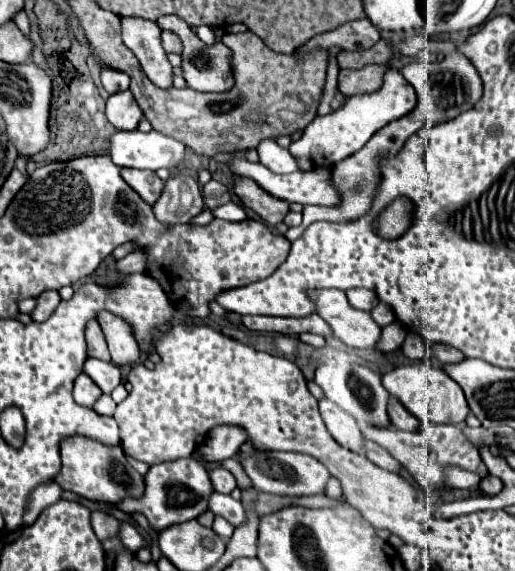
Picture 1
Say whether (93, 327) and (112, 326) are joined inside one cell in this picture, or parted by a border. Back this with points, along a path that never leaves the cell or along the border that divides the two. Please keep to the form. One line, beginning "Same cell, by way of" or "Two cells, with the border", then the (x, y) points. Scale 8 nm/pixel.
Two cells, with the border (97, 320), (99, 322), (100, 328), (103, 330), (112, 357), (112, 362)

